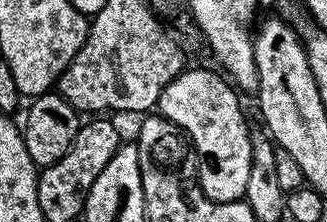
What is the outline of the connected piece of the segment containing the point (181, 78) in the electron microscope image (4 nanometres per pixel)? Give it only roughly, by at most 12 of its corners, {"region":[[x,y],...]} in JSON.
{"region":[[185,68],[158,113],[204,160],[200,190],[241,200],[254,133],[241,94]]}

